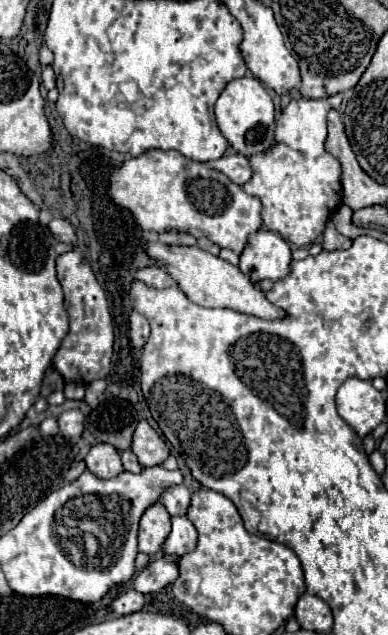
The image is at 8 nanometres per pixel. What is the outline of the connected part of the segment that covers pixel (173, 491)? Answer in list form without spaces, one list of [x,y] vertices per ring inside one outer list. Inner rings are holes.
[[[177,484],[177,486],[171,486],[171,488],[165,488],[161,492],[161,498],[159,502],[167,508],[167,512],[171,516],[177,516],[177,514],[185,514],[187,506],[189,506],[189,500],[191,500],[191,492],[187,490],[185,484]]]

